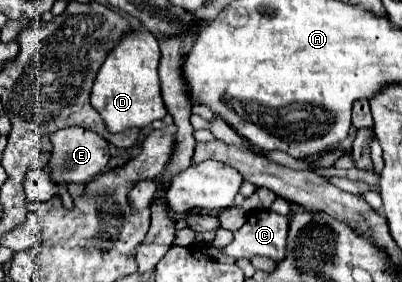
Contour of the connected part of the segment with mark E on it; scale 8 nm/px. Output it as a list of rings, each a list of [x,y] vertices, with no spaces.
[[[70,126],[70,128],[54,132],[52,146],[54,146],[54,152],[50,158],[50,170],[52,170],[50,176],[60,186],[64,186],[64,182],[80,182],[82,184],[88,178],[96,178],[110,160],[108,142],[100,134],[80,128],[80,126]]]

